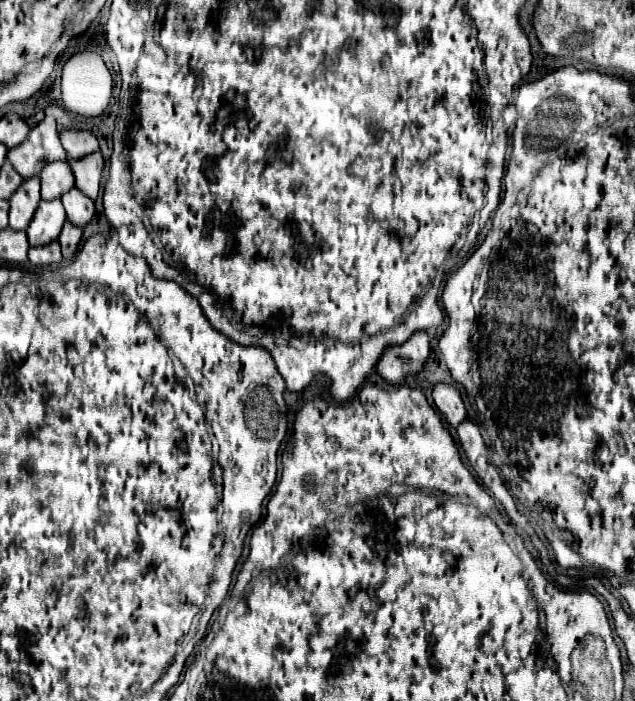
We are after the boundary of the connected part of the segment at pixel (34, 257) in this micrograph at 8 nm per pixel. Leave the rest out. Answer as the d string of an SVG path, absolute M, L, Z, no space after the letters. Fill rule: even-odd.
M54 241L54 243L44 245L44 247L30 247L28 259L30 259L30 263L34 263L34 265L52 265L52 263L60 263L60 261L62 261L60 245Z

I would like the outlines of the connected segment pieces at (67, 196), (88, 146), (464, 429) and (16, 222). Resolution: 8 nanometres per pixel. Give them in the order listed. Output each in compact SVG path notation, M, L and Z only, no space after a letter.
M72 189L72 191L64 193L62 195L62 205L66 209L68 221L72 221L78 227L86 227L96 213L94 201L90 197L86 197L84 193L80 193L78 189Z
M64 129L62 131L62 145L64 145L70 159L86 157L88 153L100 151L96 135L90 131L82 131L82 129Z
M466 419L464 423L460 423L460 427L458 427L456 431L458 431L458 441L460 441L460 445L462 445L464 455L468 457L468 461L470 461L470 463L474 463L474 461L480 457L482 447L486 449L486 445L484 445L484 439L482 439L482 435L480 435L478 425L476 425L476 423L472 423L470 419Z
M32 177L20 185L20 189L10 197L10 227L24 231L36 205L40 205L40 179Z

